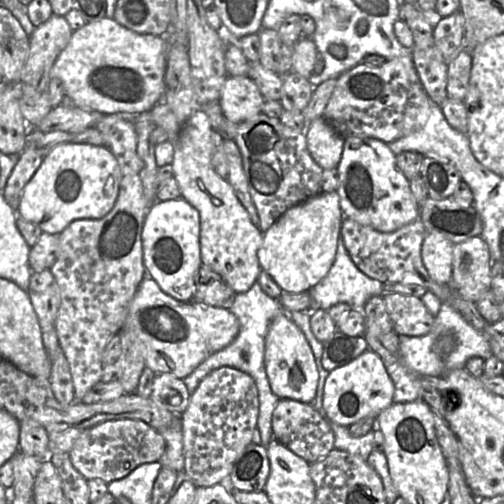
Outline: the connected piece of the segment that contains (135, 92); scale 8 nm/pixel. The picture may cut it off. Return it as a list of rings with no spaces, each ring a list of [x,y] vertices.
[[[104,17],[73,31],[69,43],[50,70],[50,78],[60,79],[65,94],[84,110],[96,110],[103,114],[144,112],[155,106],[165,93],[168,50],[169,44],[161,36],[139,34],[114,19]]]

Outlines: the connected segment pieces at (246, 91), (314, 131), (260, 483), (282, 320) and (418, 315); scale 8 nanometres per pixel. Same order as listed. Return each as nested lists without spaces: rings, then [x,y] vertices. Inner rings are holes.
[[[228,76],[219,102],[224,116],[240,124],[262,113],[265,98],[249,76]]]
[[[313,120],[305,130],[307,147],[313,160],[324,169],[337,168],[344,147],[344,138],[325,120]]]
[[[250,443],[237,460],[230,481],[233,490],[257,493],[264,490],[269,474],[267,448]]]
[[[288,313],[278,314],[270,323],[265,338],[265,367],[270,387],[280,399],[293,399],[311,404],[316,397],[319,373],[315,357],[302,330],[289,318]]]
[[[384,293],[383,299],[398,335],[424,336],[433,328],[435,317],[420,298],[401,293]]]

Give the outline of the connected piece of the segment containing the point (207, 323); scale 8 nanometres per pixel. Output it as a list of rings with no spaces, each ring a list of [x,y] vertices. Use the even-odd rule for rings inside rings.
[[[145,276],[130,305],[122,329],[132,331],[144,347],[145,366],[156,374],[171,374],[184,379],[213,353],[228,346],[238,335],[238,318],[229,310],[203,305],[194,301],[182,302],[164,293],[156,281]]]

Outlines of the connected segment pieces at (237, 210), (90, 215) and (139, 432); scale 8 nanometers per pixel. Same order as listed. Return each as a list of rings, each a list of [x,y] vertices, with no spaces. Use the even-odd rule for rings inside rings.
[[[198,109],[184,123],[174,143],[171,163],[181,197],[195,207],[200,216],[200,256],[203,265],[218,273],[236,292],[244,293],[257,281],[261,272],[257,252],[263,233],[256,227],[227,180],[213,169],[213,128],[205,112]]]
[[[61,143],[44,157],[24,187],[17,208],[20,217],[38,225],[44,233],[60,234],[78,219],[100,219],[114,207],[120,190],[119,163],[106,146]]]
[[[120,419],[83,430],[68,453],[75,469],[87,480],[99,478],[110,483],[128,476],[142,464],[159,461],[165,450],[166,441],[158,430],[141,420]]]

